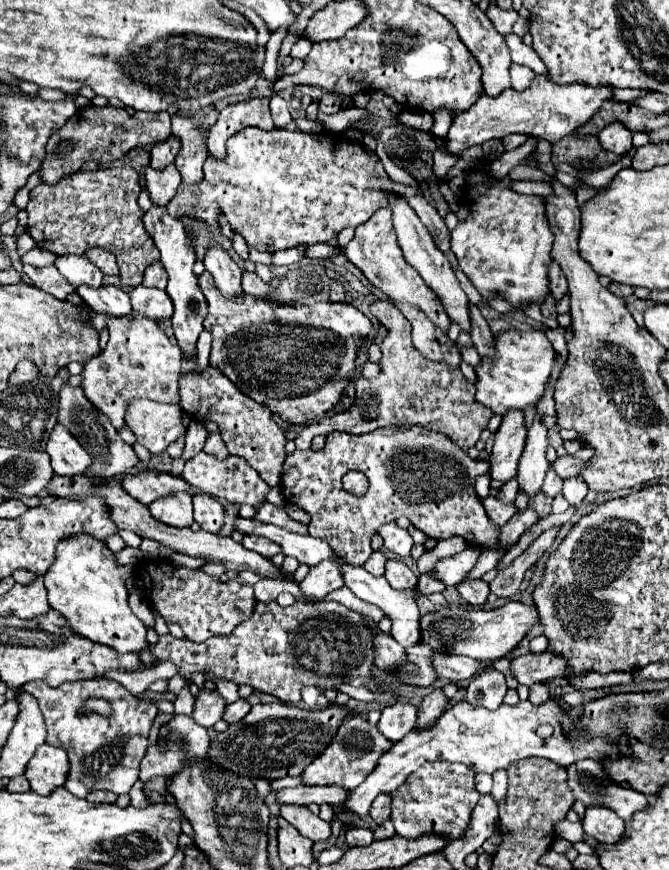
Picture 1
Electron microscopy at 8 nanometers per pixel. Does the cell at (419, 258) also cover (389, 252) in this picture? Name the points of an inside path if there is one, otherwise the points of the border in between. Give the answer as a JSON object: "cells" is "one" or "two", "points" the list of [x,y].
{"cells":"two","points":[[390,208],[393,225],[398,237],[398,244],[404,258],[412,268],[417,270],[420,278],[423,278],[423,281],[435,291],[444,307]]}

